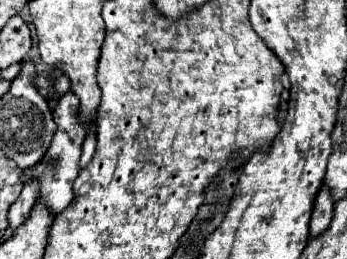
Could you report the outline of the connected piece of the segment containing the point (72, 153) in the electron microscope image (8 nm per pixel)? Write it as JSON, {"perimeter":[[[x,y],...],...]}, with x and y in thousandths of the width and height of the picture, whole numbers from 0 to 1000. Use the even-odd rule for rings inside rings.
{"perimeter":[[[202,351],[190,367],[173,375],[161,421],[156,421],[156,467],[167,475],[167,498],[150,529],[150,552],[138,568],[138,583],[127,591],[127,614],[110,622],[110,637],[63,660],[63,707],[81,707],[92,691],[110,699],[110,784],[121,784],[127,799],[138,799],[138,815],[150,830],[167,830],[179,822],[202,776],[213,768],[213,737],[207,737],[207,714],[213,714],[213,691],[225,683],[231,668],[231,591],[236,591],[236,544],[242,544],[242,498],[236,483],[225,475],[213,429],[225,421],[225,382],[219,367],[207,367]]]}

